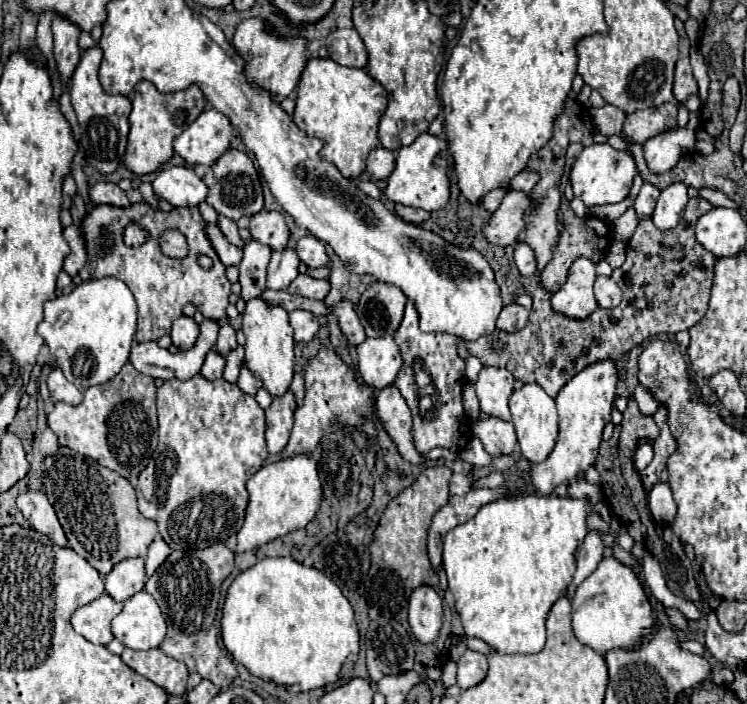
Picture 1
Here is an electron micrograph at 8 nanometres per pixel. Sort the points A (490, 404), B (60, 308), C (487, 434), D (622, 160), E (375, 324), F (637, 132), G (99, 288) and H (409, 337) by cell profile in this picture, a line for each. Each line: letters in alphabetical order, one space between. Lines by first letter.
A
B G
C
D
E
F
H

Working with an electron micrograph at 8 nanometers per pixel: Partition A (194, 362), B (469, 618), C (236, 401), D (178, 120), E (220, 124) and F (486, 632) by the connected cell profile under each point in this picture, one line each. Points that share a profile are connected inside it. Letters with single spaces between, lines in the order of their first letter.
A
B F
C
D
E

